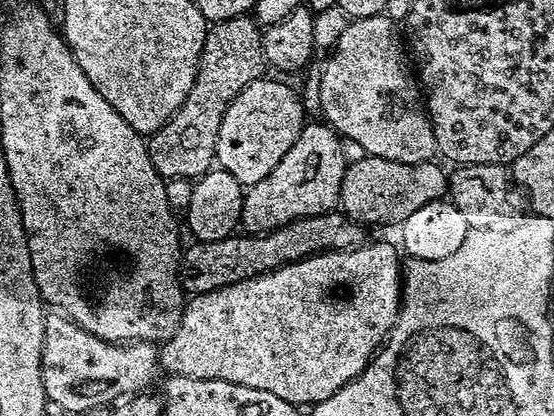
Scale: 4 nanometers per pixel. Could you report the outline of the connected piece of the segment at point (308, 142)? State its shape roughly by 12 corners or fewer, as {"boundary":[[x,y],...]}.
{"boundary":[[301,127],[244,191],[239,222],[267,234],[338,209],[336,130]]}

